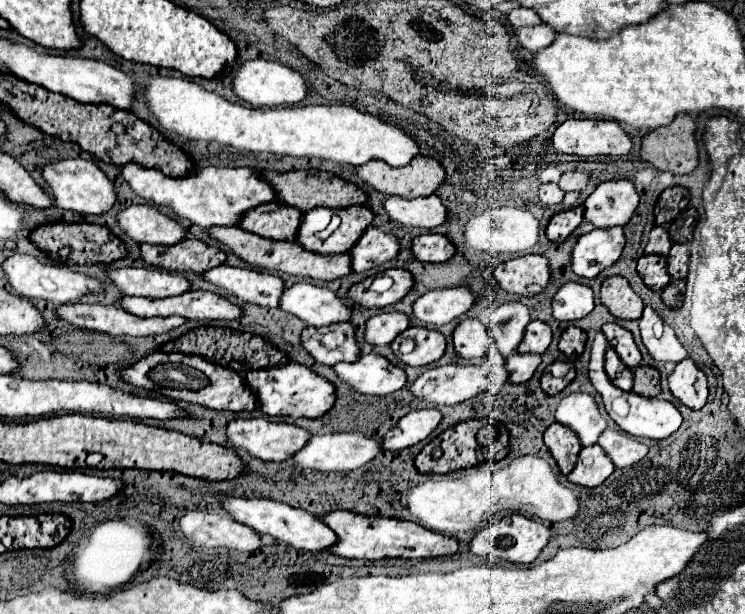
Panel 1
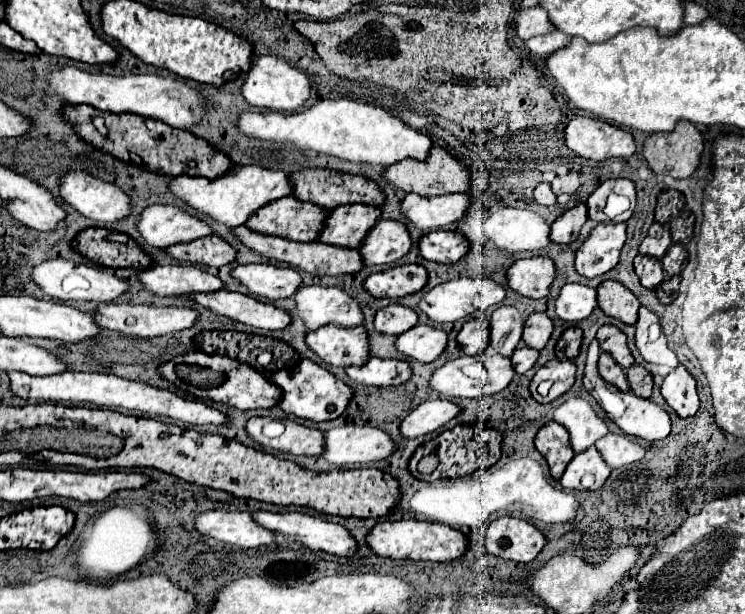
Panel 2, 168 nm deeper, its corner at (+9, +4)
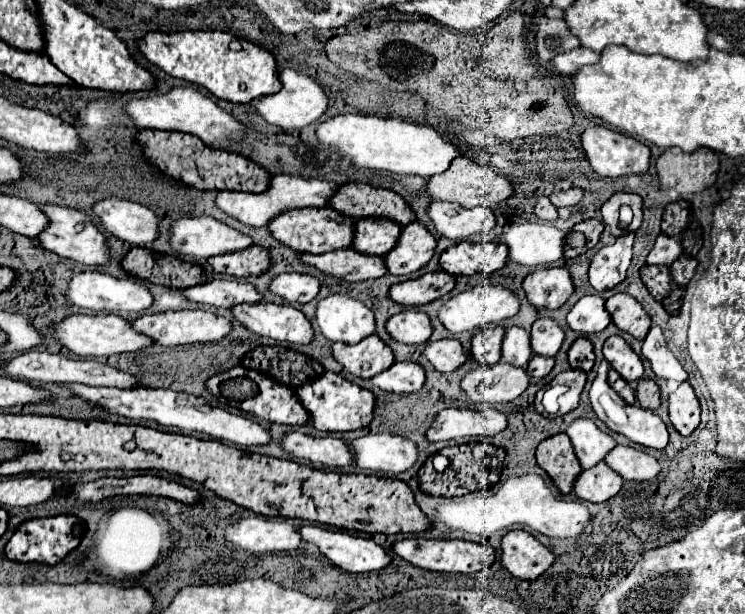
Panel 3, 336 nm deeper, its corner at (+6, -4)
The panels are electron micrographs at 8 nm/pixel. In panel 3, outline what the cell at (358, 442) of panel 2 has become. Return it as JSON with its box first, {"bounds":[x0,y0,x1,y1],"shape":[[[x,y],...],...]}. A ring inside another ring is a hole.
{"bounds":[350,433,418,475],"shape":[[[392,433],[366,435],[350,445],[354,451],[354,465],[360,469],[398,475],[408,471],[418,459],[418,445]]]}

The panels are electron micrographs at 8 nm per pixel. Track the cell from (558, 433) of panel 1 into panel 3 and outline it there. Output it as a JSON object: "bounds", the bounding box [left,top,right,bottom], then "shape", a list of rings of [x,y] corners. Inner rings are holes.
{"bounds":[536,433,582,495],"shape":[[[558,433],[554,437],[544,439],[536,451],[538,465],[550,475],[554,485],[562,495],[572,493],[576,475],[582,473],[582,467],[572,451],[572,443],[566,433]]]}

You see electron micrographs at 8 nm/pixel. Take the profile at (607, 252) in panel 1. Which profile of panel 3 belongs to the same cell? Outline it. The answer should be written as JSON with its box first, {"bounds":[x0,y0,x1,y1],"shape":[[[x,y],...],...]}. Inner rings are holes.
{"bounds":[590,233,634,291],"shape":[[[634,233],[620,235],[614,245],[602,247],[590,263],[590,285],[596,291],[614,289],[626,279],[626,271],[632,261],[632,241]]]}

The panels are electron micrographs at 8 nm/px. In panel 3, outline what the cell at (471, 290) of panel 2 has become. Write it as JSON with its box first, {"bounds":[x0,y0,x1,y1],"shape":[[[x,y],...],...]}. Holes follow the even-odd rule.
{"bounds":[440,285,520,333],"shape":[[[478,285],[474,289],[468,289],[452,299],[448,299],[440,309],[440,321],[444,323],[444,327],[450,333],[462,333],[462,331],[480,329],[490,323],[498,325],[500,321],[514,317],[518,313],[518,309],[520,309],[518,297],[510,289],[500,287],[500,285]]]}

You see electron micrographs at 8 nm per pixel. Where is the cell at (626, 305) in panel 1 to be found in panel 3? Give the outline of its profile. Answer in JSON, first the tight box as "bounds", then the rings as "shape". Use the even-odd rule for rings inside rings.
{"bounds":[606,293,652,339],"shape":[[[616,293],[606,301],[606,309],[612,315],[612,321],[622,331],[630,333],[636,339],[644,339],[648,335],[648,329],[652,327],[652,321],[644,307],[626,293]]]}

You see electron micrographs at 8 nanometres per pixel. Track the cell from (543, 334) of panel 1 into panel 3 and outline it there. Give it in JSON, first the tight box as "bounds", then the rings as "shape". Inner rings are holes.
{"bounds":[532,317,564,357],"shape":[[[542,317],[532,325],[532,349],[536,355],[554,357],[564,341],[564,331],[556,319]]]}

